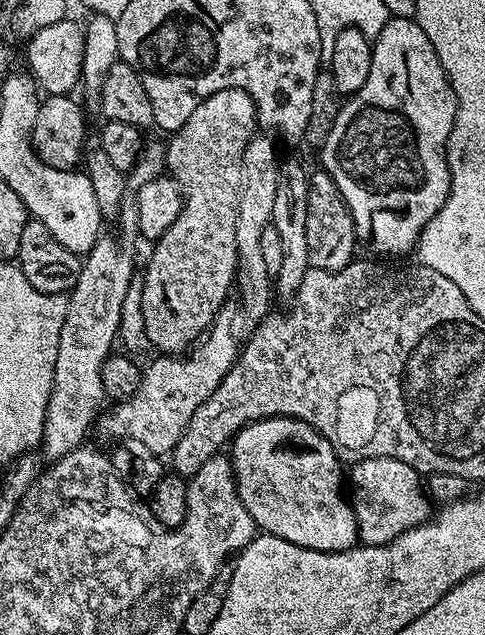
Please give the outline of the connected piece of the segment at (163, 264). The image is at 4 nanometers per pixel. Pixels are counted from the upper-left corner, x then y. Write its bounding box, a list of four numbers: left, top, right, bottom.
[141,89,258,353]

